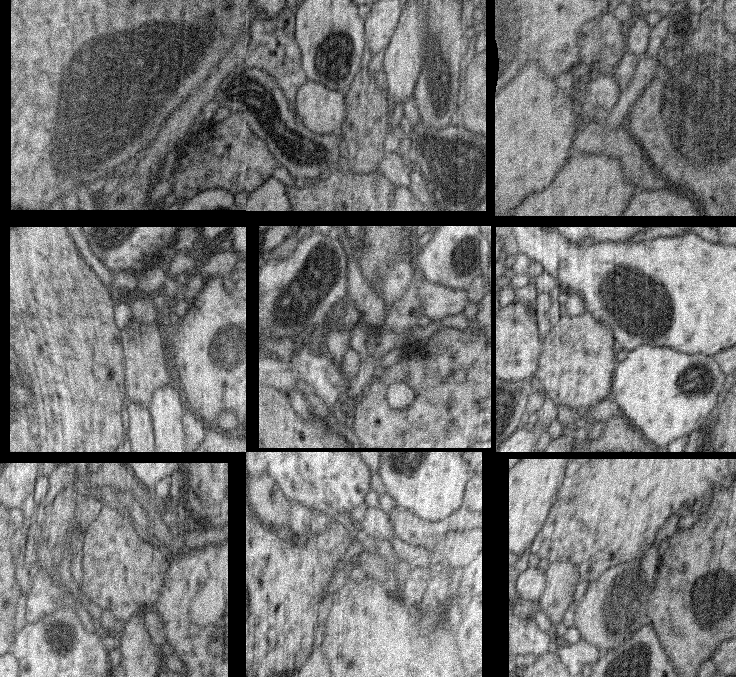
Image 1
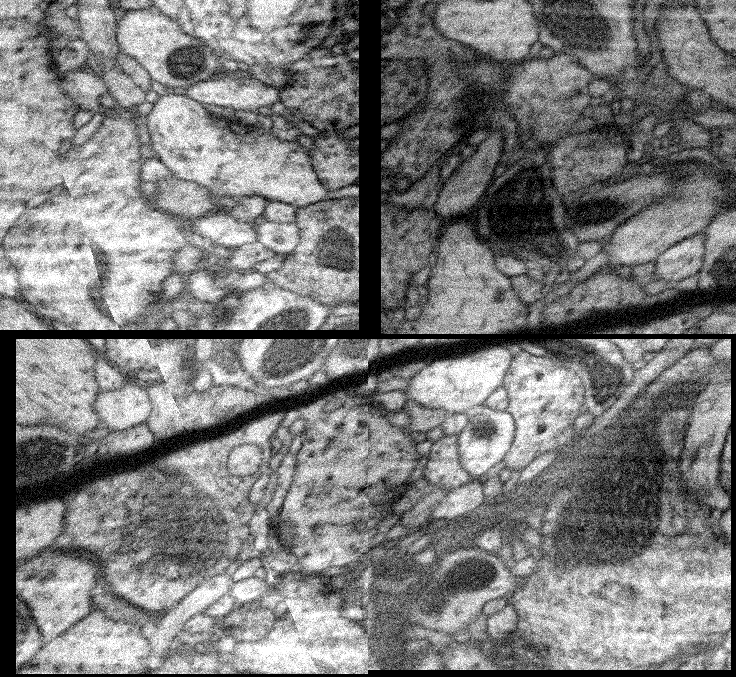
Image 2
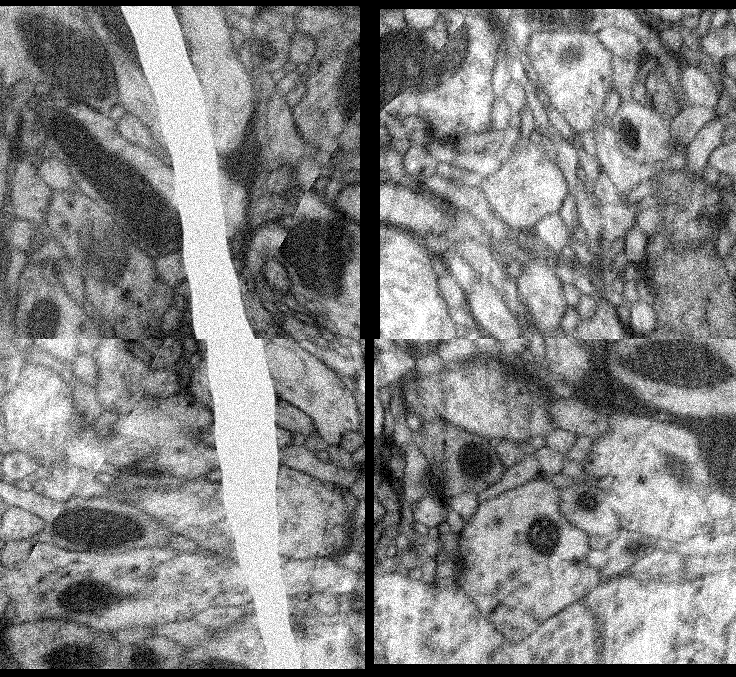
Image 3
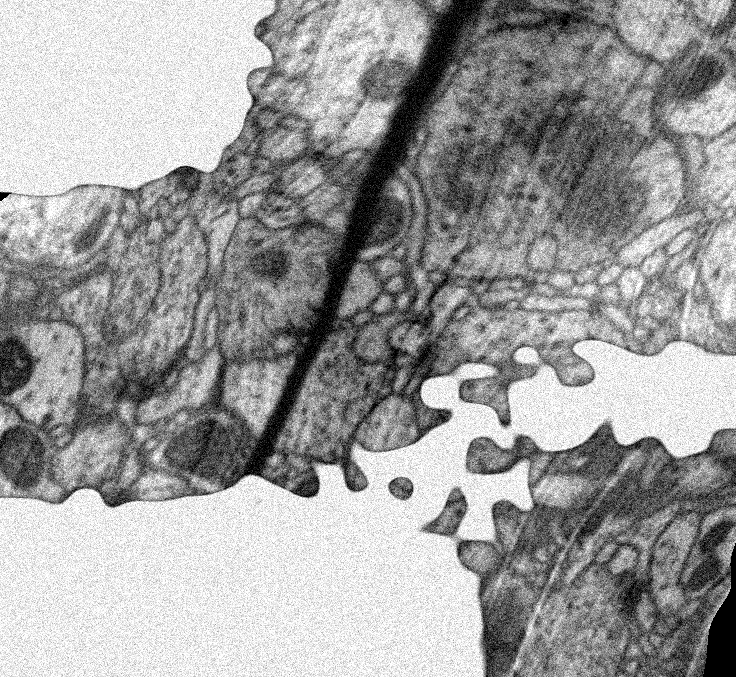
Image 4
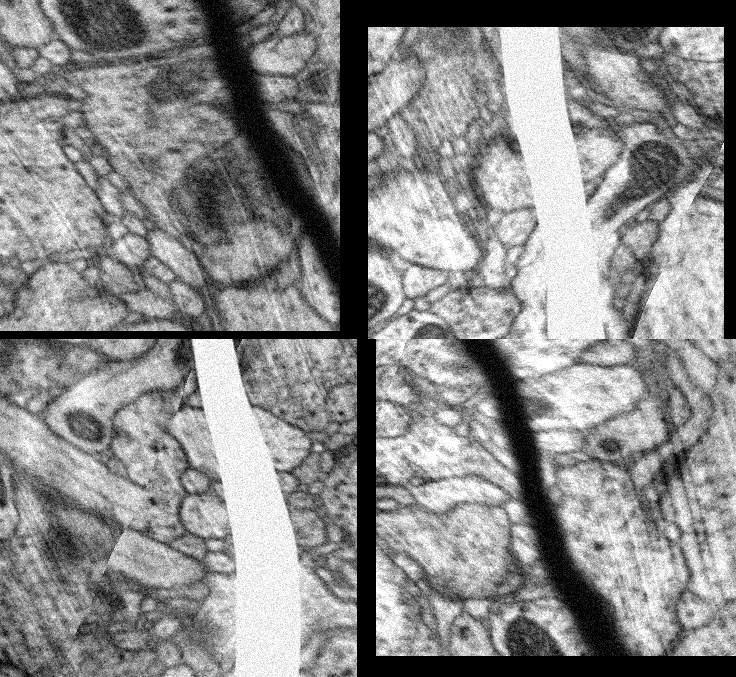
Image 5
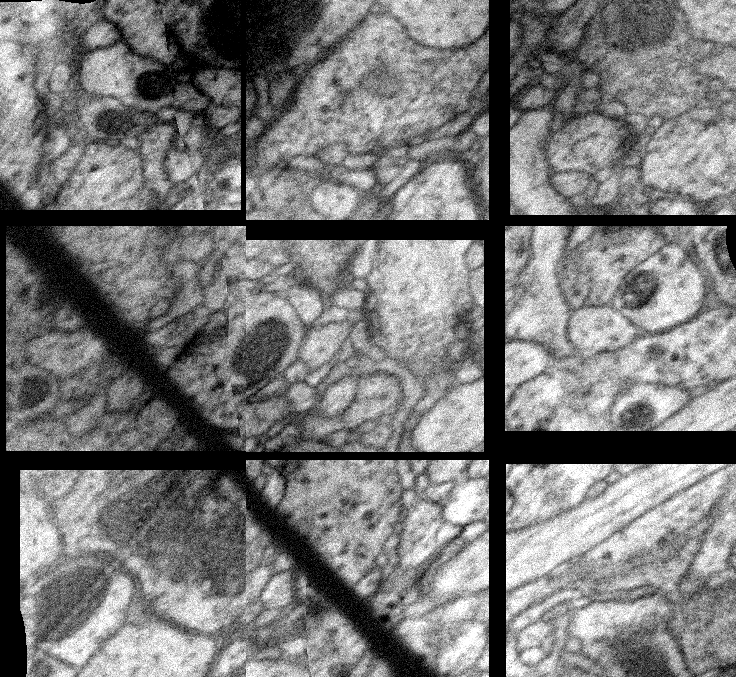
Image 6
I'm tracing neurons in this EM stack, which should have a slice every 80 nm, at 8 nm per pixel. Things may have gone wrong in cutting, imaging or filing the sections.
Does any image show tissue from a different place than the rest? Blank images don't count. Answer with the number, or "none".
3

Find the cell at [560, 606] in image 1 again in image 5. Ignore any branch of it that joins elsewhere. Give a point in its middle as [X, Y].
[340, 401]

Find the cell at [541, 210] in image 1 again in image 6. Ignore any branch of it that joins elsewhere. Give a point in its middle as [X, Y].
[153, 668]

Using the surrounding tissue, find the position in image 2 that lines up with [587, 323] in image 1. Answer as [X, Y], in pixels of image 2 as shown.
[580, 77]

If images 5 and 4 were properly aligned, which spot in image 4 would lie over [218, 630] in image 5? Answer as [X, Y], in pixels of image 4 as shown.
[601, 509]

